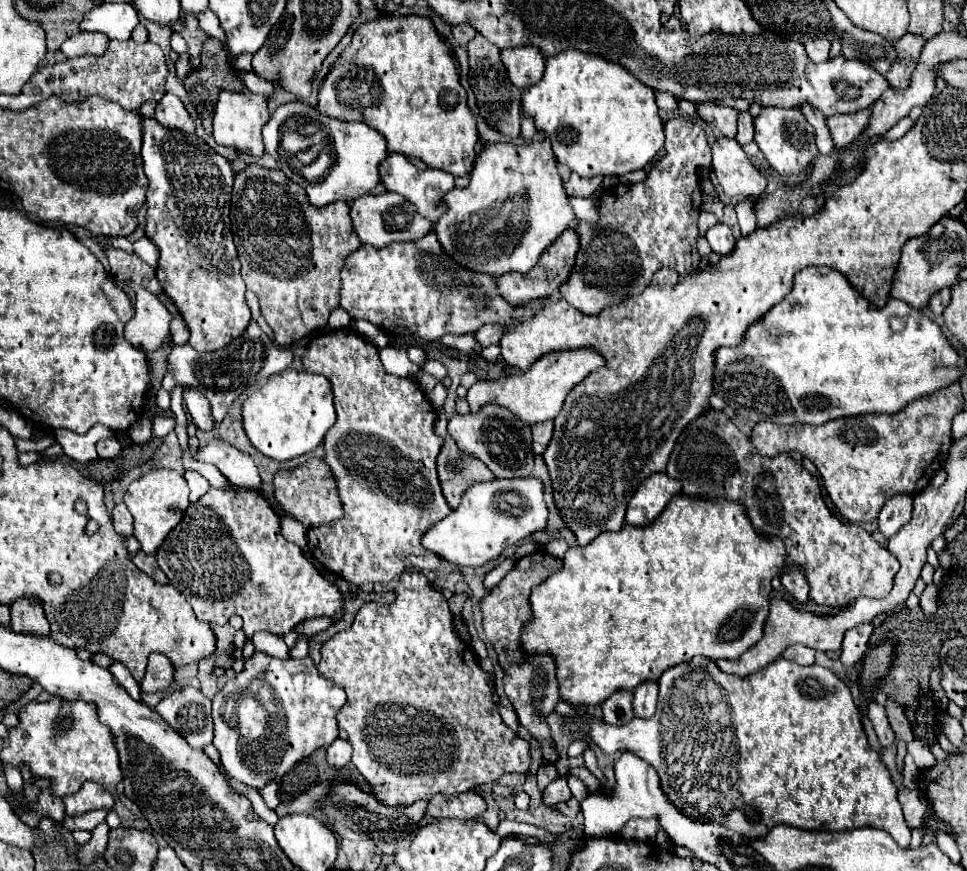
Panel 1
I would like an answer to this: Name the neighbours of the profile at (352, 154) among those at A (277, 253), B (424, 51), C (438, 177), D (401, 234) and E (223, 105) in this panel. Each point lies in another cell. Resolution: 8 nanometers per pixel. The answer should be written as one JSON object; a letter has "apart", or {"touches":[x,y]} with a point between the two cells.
{"A":{"touches":[306,191]},"B":{"touches":[355,121]},"C":{"touches":[378,165]},"D":{"touches":[359,197]},"E":{"touches":[261,134]}}

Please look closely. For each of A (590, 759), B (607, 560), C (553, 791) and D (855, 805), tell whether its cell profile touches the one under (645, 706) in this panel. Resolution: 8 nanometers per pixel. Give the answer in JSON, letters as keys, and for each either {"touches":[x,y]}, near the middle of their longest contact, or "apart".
{"A":"apart","B":{"touches":[644,682]},"C":"apart","D":{"touches":[655,705]}}

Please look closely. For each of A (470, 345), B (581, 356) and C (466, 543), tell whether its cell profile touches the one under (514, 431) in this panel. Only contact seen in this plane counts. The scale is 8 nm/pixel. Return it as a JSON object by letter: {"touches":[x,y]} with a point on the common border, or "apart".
{"A":"apart","B":{"touches":[505,409]},"C":{"touches":[511,477]}}

